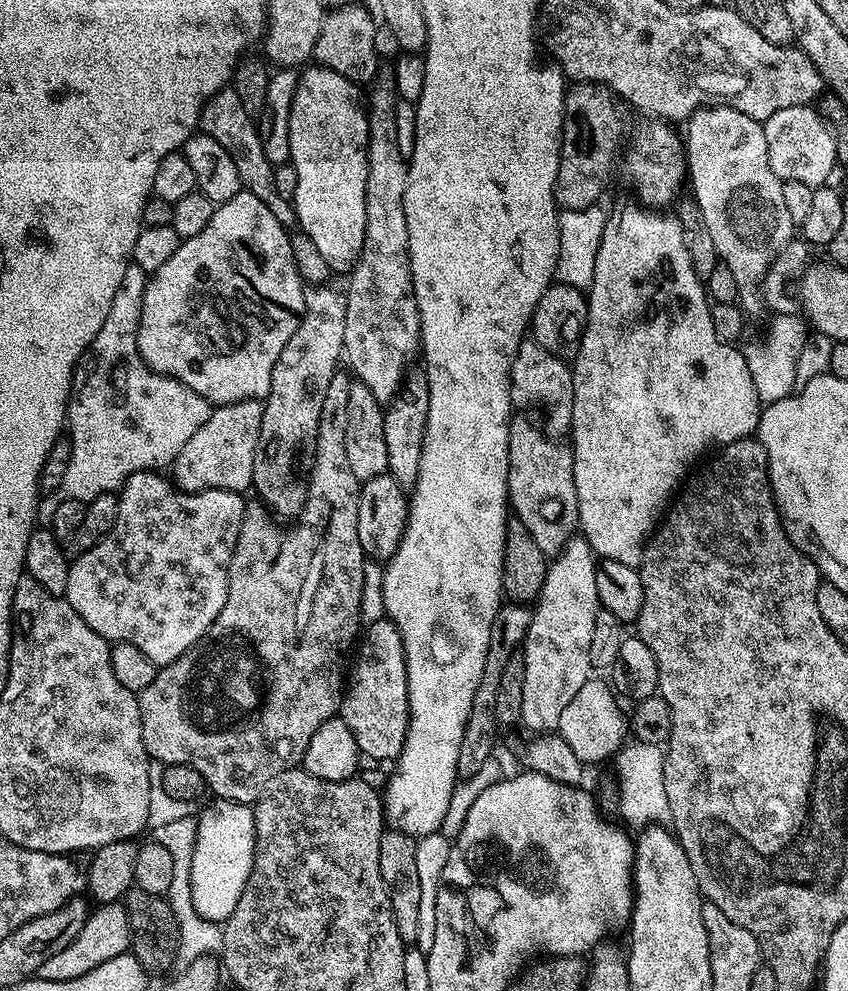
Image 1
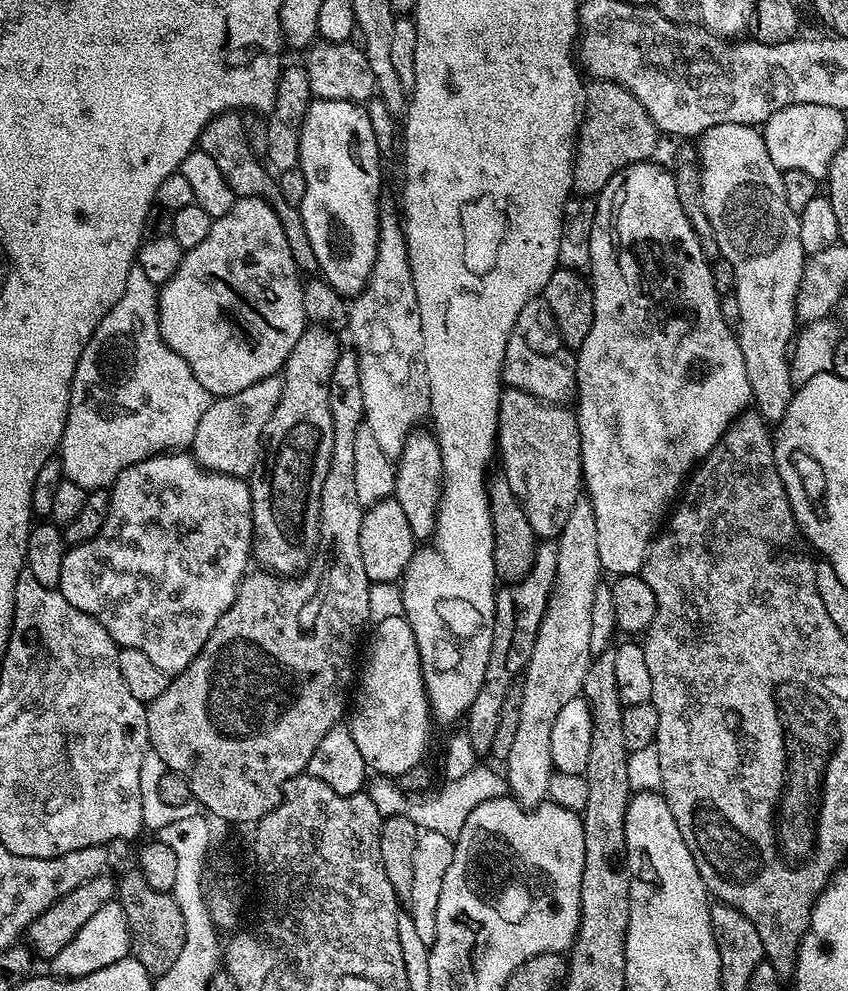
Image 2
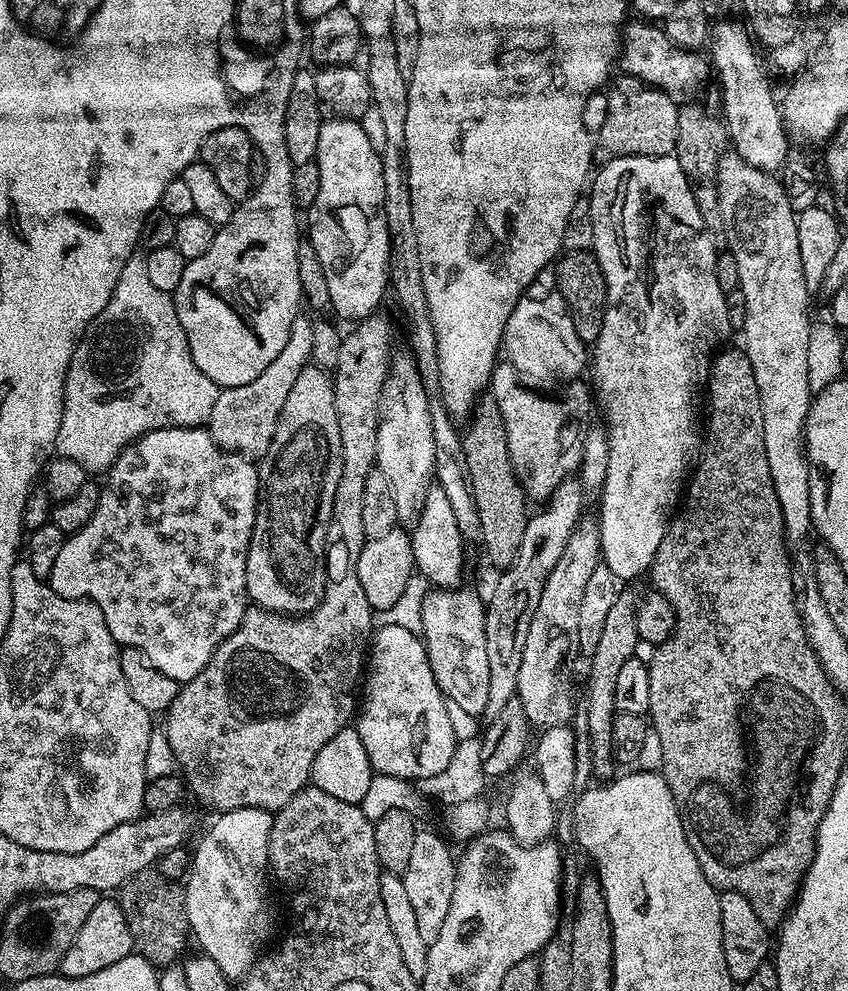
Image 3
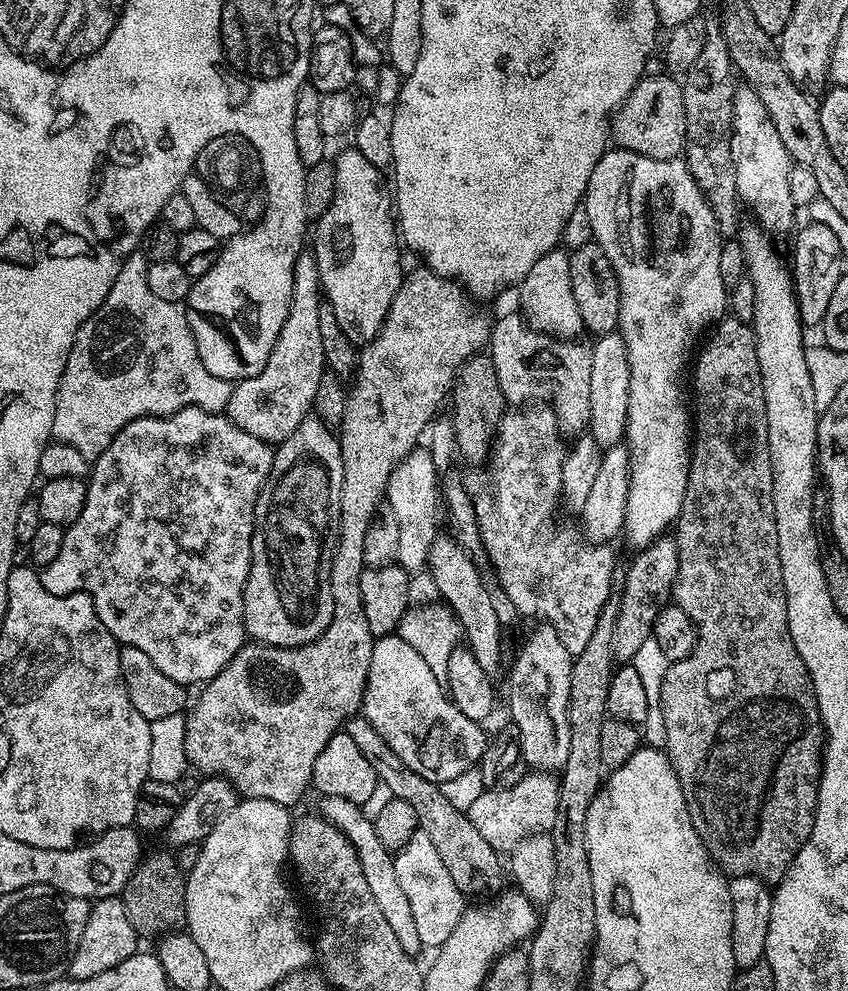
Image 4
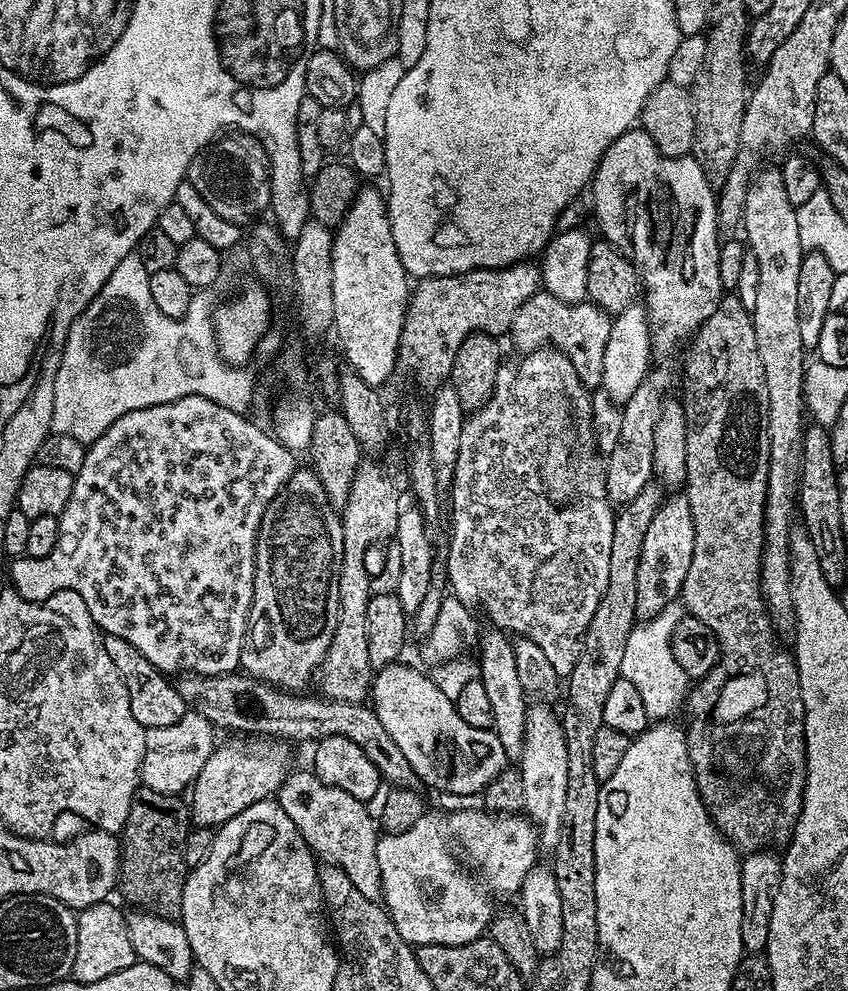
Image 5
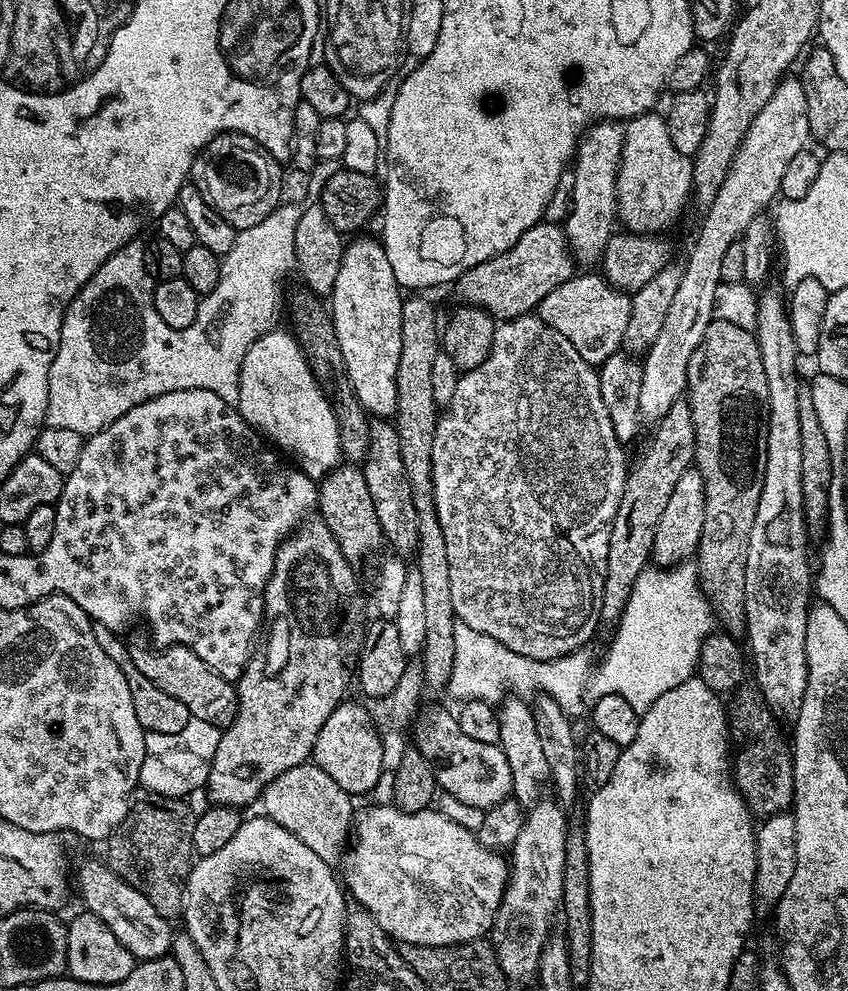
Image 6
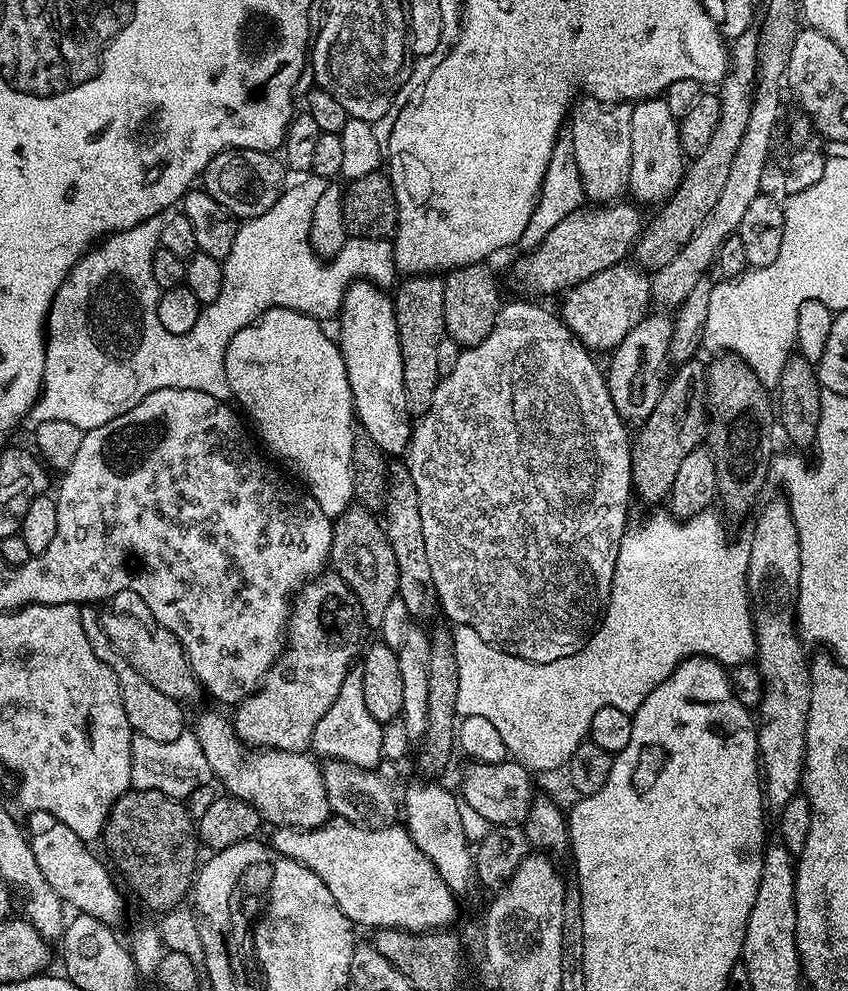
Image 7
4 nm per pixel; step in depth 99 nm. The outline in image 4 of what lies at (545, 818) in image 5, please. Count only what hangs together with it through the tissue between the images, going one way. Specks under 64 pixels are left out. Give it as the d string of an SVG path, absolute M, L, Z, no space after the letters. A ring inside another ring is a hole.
M541 623L528 636L528 641L520 648L516 661L512 664L512 673L508 676L508 708L512 711L511 723L520 737L520 754L523 763L532 770L545 774L556 774L563 769L566 757L570 755L570 718L568 703L570 702L570 674L574 657L562 646L562 638L551 626Z

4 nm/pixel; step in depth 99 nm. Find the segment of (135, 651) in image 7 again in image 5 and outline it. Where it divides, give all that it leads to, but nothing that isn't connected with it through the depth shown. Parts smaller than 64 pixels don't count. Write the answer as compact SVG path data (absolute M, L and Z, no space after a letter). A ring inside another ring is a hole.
M190 672L181 675L175 681L175 686L178 694L182 694L182 698L188 703L189 709L202 714L202 718L212 723L213 729L229 728L232 731L229 733L232 734L267 734L288 742L319 742L331 736L350 738L350 742L362 746L366 758L374 762L381 781L394 788L421 787L419 778L414 774L414 766L410 766L410 761L402 755L402 750L395 744L394 738L390 738L386 726L382 726L378 714L367 703L293 694L247 674L199 676L197 672Z

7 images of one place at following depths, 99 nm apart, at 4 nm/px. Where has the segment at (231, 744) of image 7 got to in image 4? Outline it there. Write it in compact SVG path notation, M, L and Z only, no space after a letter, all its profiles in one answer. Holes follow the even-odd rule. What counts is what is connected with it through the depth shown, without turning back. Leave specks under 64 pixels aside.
M320 796L318 802L320 802L319 815L340 828L342 834L346 834L346 838L354 846L354 850L358 854L358 862L362 866L362 874L370 886L370 894L374 894L374 902L378 902L378 910L382 910L386 923L390 925L390 930L394 930L402 950L406 950L406 954L410 954L413 958L419 957L422 945L414 923L414 914L410 911L410 902L406 899L402 885L398 883L398 870L394 870L393 853L388 852L386 846L382 846L378 834L374 834L372 821L366 818L361 805L346 802L346 798L334 798L333 796Z

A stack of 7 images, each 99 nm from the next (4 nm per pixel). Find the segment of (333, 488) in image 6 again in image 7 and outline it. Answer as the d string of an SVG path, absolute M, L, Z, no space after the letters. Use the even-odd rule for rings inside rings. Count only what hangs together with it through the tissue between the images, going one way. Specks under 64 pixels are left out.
M350 506L342 515L335 517L330 568L339 574L342 582L346 582L354 598L358 598L365 625L372 630L379 629L386 606L390 606L399 590L398 565L383 523L367 508Z

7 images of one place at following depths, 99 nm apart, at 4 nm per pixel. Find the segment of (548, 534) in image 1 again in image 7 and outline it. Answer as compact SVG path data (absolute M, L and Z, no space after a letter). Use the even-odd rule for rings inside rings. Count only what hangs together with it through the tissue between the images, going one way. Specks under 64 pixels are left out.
M628 262L615 264L602 270L602 274L594 274L594 278L586 278L586 282L578 282L563 293L562 300L564 325L577 341L593 353L607 353L615 350L622 338L626 338L626 334L630 334L630 330L649 315L648 304L653 303L652 281L649 273L639 266Z

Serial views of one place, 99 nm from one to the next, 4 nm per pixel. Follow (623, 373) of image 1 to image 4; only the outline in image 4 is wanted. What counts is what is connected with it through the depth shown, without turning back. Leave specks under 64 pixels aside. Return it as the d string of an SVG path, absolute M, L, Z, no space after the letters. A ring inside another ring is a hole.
M624 148L605 151L604 156L594 166L590 174L590 182L584 191L582 206L586 210L586 218L592 227L592 238L596 245L610 258L610 266L614 266L614 274L618 278L618 290L620 291L620 309L618 310L618 331L626 346L626 358L630 362L630 400L628 402L628 424L624 428L624 437L628 445L628 457L630 458L630 486L628 487L628 501L626 502L626 514L622 529L623 539L628 539L632 550L645 548L652 544L658 537L667 533L676 523L682 510L682 502L688 485L688 465L690 463L690 408L684 405L680 397L680 375L684 372L684 363L693 355L691 344L696 339L701 339L700 331L711 329L725 315L730 304L729 289L724 287L722 274L718 274L718 254L722 237L718 226L714 222L712 208L704 197L704 192L694 182L688 165L683 159L655 160L646 158L642 154L627 152Z

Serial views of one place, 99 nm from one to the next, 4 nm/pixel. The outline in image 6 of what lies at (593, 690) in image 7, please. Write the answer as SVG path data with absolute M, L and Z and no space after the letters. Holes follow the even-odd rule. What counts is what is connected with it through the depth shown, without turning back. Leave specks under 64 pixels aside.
M681 562L671 566L649 566L644 571L638 574L638 578L634 582L634 590L630 594L630 598L626 602L626 610L621 614L619 620L614 625L616 633L612 636L612 641L608 644L608 649L604 652L604 657L600 660L600 665L597 666L596 672L592 669L592 660L587 656L587 651L581 650L579 652L572 652L568 656L563 656L557 660L531 660L522 654L514 654L506 646L502 646L502 642L498 642L494 638L490 638L486 634L482 634L478 630L474 630L474 626L466 626L465 624L456 623L454 626L454 670L448 679L448 687L446 689L447 695L452 695L456 702L463 702L465 700L487 700L489 702L499 702L504 699L505 695L515 690L520 694L528 694L524 692L535 693L539 690L541 693L552 696L557 700L558 706L562 708L565 714L571 718L577 718L583 714L585 715L586 706L591 705L594 700L594 691L592 692L592 679L597 676L600 679L599 695L618 694L622 698L626 698L626 702L630 702L630 706L634 706L634 710L643 714L662 694L666 694L666 690L674 690L674 686L678 686L682 682L686 682L691 676L697 675L698 665L700 663L700 651L702 650L702 642L707 636L712 635L714 631L714 613L712 604L705 598L704 593L700 587L700 577L698 575L698 568L695 563Z

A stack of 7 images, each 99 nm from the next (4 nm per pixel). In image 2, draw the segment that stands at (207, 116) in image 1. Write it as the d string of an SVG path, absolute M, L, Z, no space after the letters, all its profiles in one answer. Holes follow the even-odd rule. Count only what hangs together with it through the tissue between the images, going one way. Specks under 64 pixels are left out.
M233 110L212 117L209 124L202 130L198 148L199 151L210 154L210 158L214 158L214 162L218 162L218 170L222 170L222 176L226 178L226 186L230 186L230 190L234 190L237 198L258 196L261 201L267 202L276 211L284 227L286 242L290 246L290 254L294 258L297 269L304 274L307 272L312 272L308 274L319 273L318 258L314 258L314 246L310 246L310 234L306 234L306 222L302 222L299 207L286 202L286 198L282 198L282 190L277 177L269 171L263 159L257 159L254 156L250 148L250 141L246 138L243 129L243 115L239 111Z

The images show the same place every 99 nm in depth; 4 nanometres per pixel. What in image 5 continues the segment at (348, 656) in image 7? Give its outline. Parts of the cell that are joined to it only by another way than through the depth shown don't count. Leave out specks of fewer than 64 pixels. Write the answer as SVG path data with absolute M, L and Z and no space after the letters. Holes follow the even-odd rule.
M308 466L297 467L286 487L262 514L256 539L254 598L248 615L248 629L240 651L240 668L247 675L281 690L304 690L326 658L338 626L338 578L342 566L342 526L337 509L328 501L322 482ZM252 734L247 738L228 738L224 745L213 747L206 766L198 770L190 789L190 820L195 827L217 829L234 814L242 814L246 806L275 797L280 785L288 777L292 752L280 738L261 738Z

